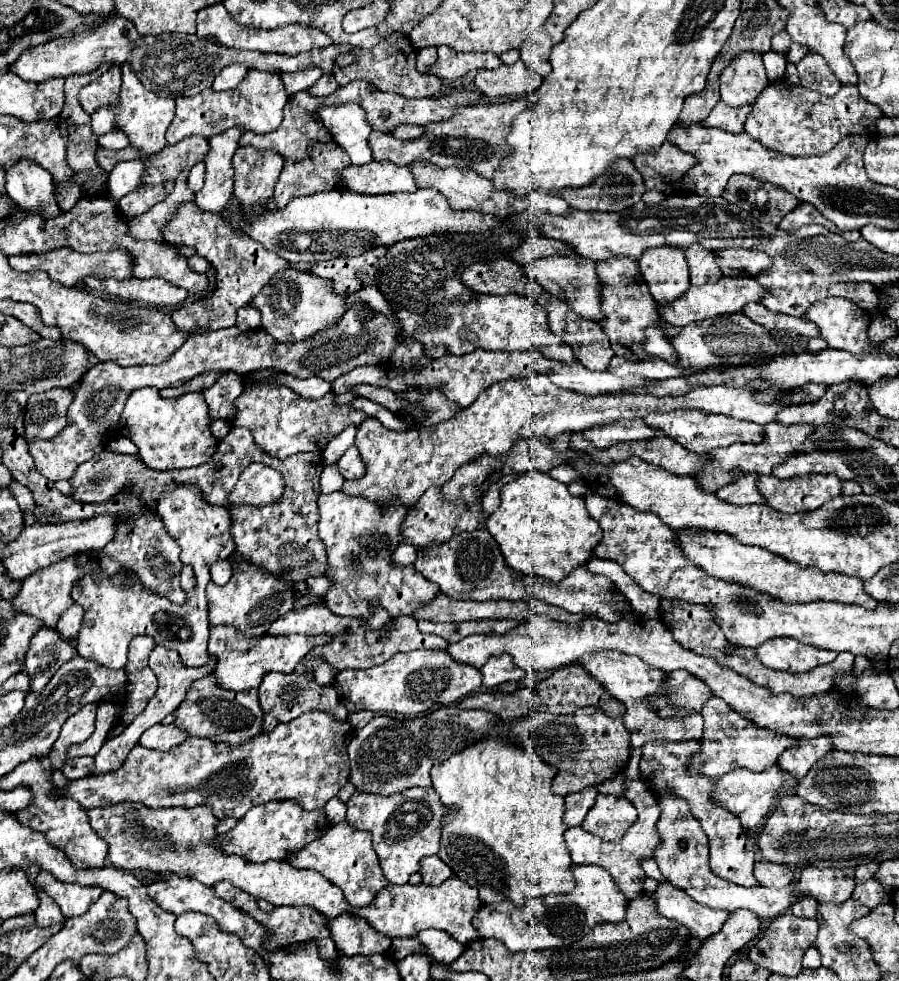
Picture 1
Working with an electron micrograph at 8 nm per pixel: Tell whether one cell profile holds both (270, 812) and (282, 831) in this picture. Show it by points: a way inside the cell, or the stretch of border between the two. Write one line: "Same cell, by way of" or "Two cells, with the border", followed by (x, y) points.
Same cell, by way of (274, 823)

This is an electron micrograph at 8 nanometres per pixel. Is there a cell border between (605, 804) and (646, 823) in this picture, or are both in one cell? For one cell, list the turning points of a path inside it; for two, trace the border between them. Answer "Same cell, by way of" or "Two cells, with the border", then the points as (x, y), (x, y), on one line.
Two cells, with the border (581, 826), (586, 831), (600, 837), (602, 841), (619, 841), (629, 829), (630, 823), (636, 822), (638, 816), (637, 809), (623, 796)

